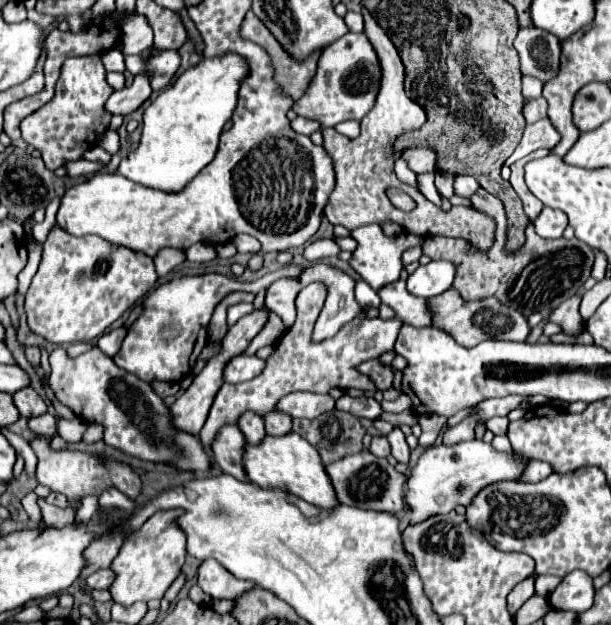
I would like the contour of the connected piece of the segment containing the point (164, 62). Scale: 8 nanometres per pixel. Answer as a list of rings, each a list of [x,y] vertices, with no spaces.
[[[169,50],[169,52],[163,52],[163,54],[155,56],[151,60],[151,70],[153,70],[151,86],[153,88],[169,86],[175,72],[179,70],[179,66],[181,66],[181,54],[175,52],[175,50]]]

